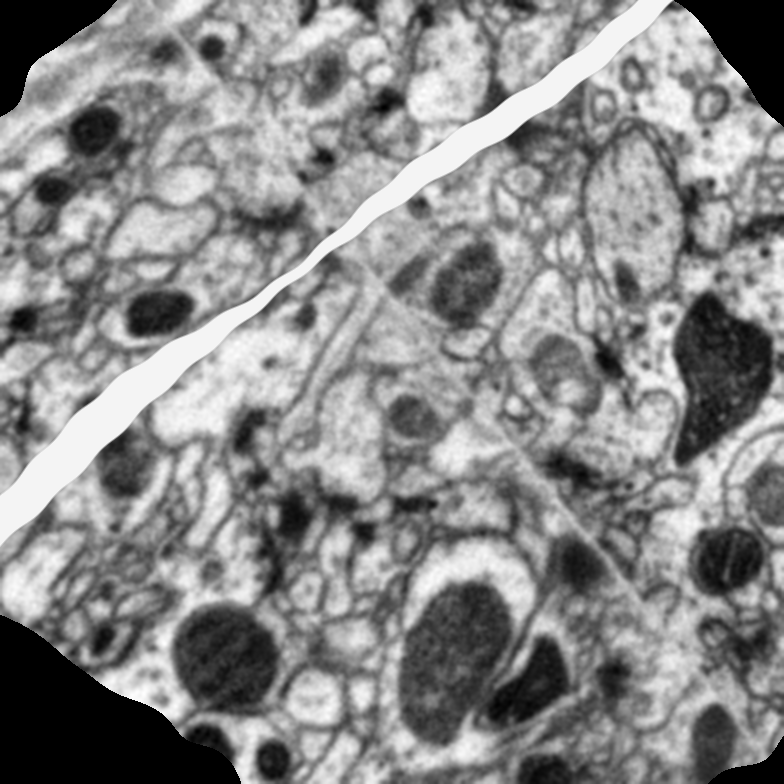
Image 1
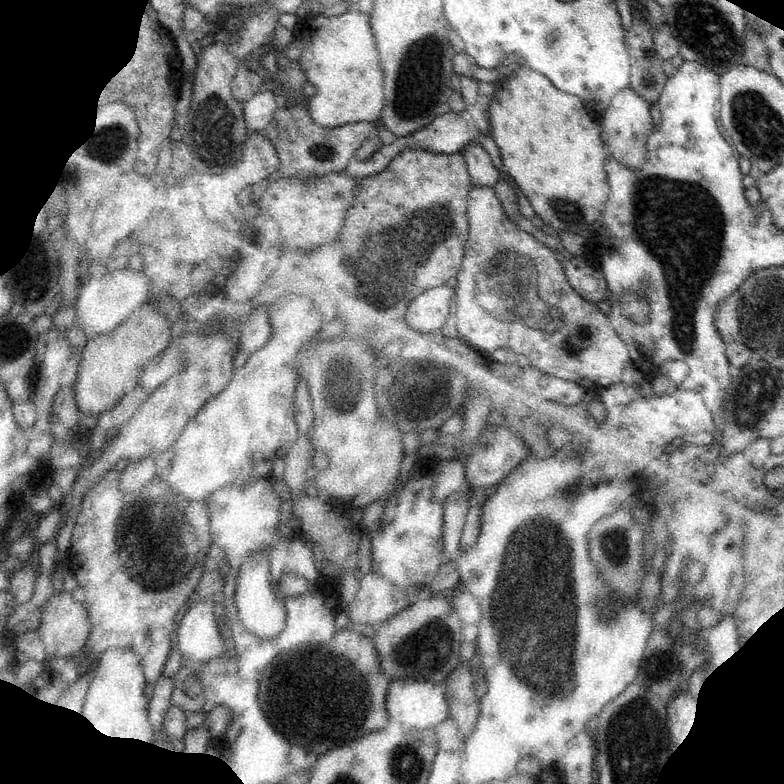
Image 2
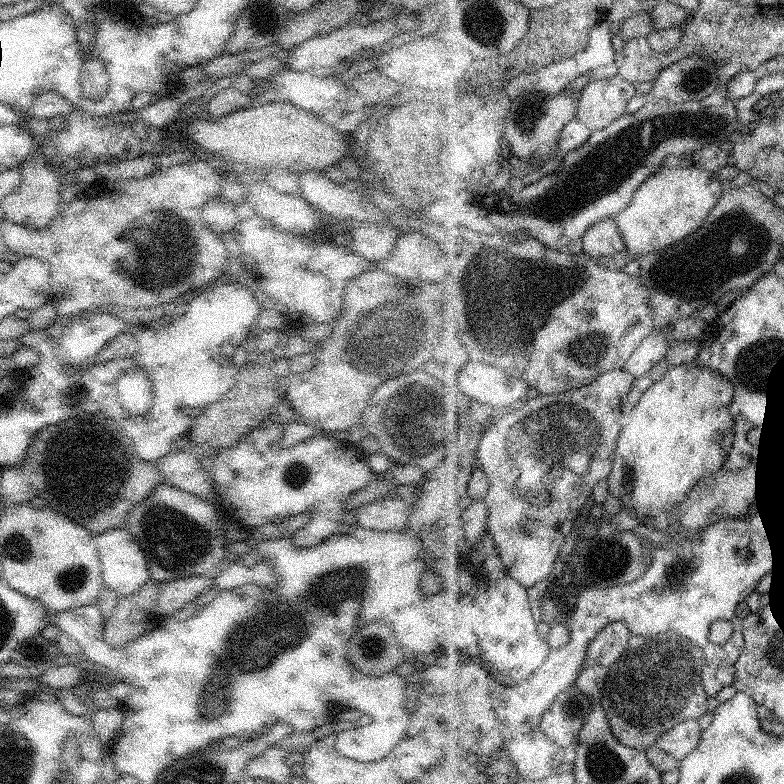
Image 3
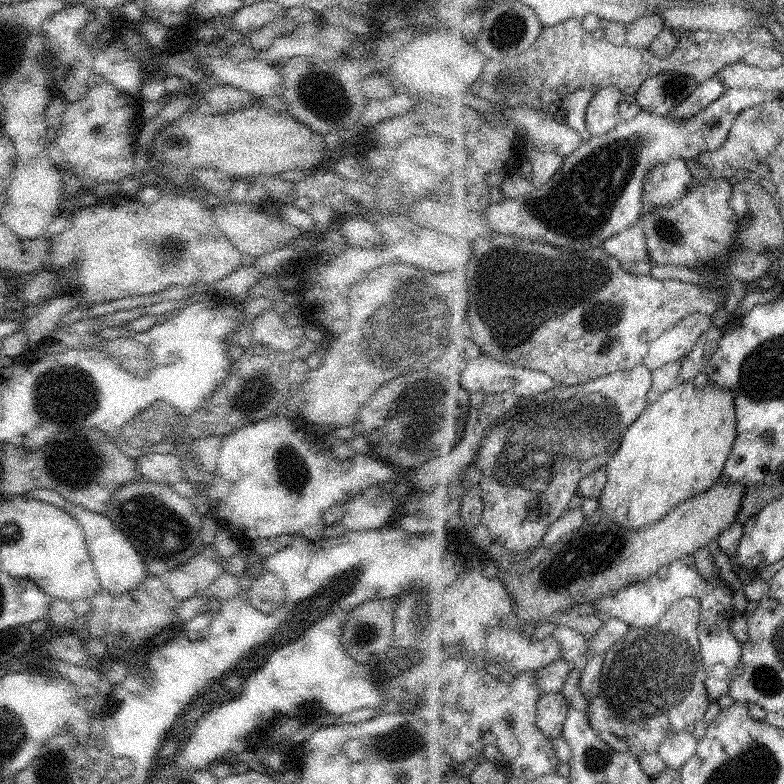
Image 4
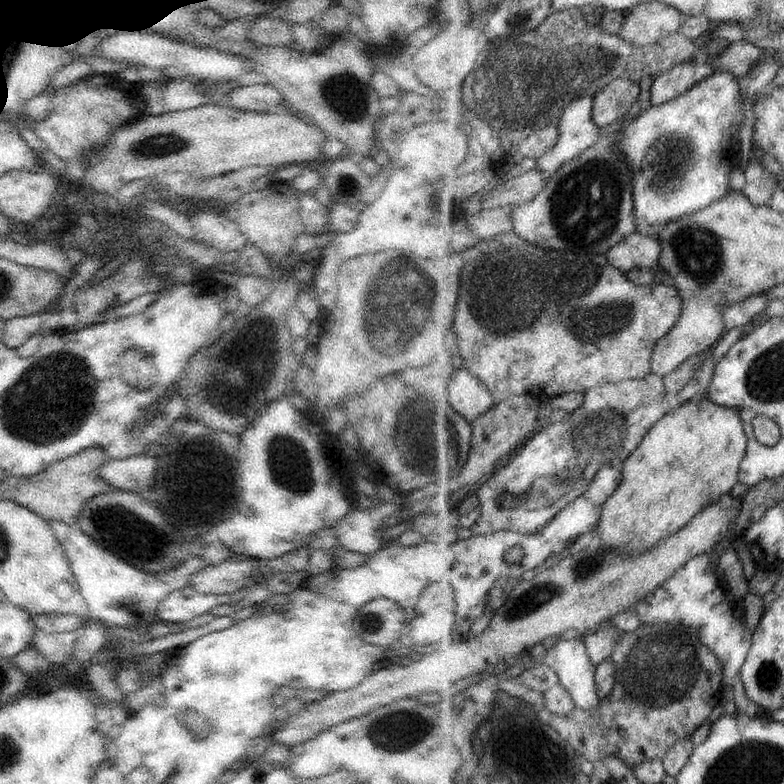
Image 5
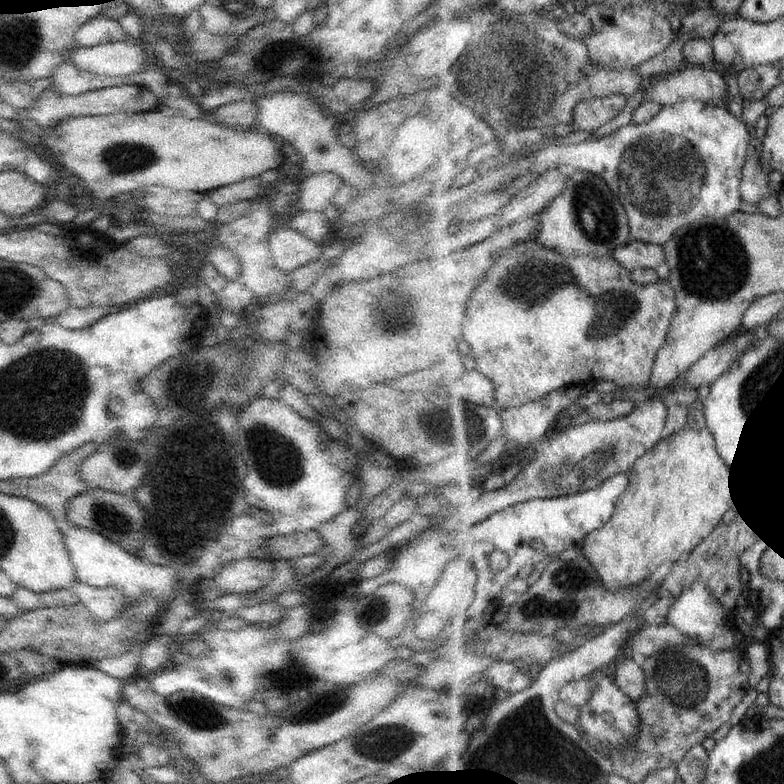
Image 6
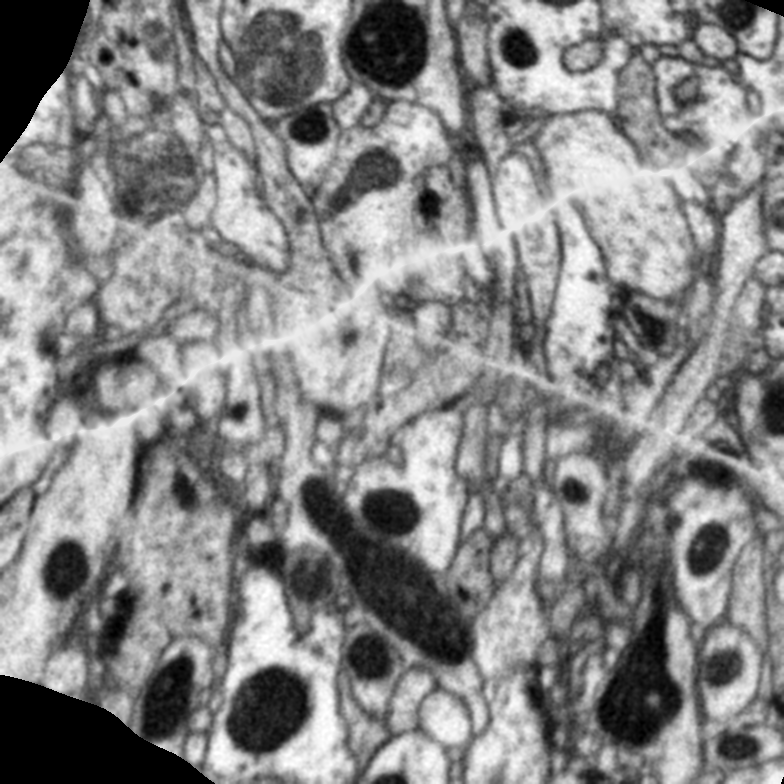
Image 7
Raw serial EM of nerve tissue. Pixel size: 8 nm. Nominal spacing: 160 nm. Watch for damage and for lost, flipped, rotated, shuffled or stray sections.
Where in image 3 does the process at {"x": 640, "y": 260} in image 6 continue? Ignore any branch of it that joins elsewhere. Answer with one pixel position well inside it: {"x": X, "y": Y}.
{"x": 605, "y": 238}

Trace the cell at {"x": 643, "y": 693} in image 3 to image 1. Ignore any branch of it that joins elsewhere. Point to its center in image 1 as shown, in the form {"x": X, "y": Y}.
{"x": 779, "y": 492}

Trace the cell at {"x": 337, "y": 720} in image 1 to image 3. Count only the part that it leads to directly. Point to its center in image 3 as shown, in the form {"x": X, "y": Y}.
{"x": 124, "y": 570}

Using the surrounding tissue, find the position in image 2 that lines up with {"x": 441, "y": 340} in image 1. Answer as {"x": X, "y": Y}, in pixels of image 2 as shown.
{"x": 403, "y": 318}

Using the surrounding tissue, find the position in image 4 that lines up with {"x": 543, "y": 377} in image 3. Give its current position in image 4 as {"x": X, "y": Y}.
{"x": 547, "y": 372}

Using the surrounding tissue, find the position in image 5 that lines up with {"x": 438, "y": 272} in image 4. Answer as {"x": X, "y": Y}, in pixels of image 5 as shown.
{"x": 420, "y": 261}

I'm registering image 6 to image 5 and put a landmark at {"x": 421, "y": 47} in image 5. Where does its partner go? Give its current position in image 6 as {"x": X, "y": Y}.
{"x": 404, "y": 41}

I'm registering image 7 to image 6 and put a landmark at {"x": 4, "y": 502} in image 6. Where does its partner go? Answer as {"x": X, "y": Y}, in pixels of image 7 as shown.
{"x": 365, "y": 771}

